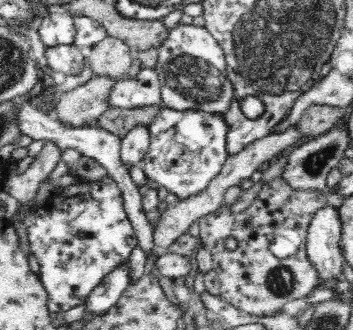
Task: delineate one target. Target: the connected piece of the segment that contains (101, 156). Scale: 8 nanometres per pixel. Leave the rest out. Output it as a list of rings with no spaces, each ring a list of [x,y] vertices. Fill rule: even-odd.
[[[29,103],[21,105],[19,111],[19,126],[21,126],[21,133],[28,135],[33,140],[50,141],[59,151],[65,151],[67,148],[75,148],[81,151],[81,154],[92,157],[98,161],[108,171],[115,183],[121,188],[121,193],[125,198],[125,210],[128,212],[128,217],[133,222],[133,229],[137,234],[137,241],[143,250],[145,250],[146,257],[151,253],[159,252],[159,249],[154,244],[153,232],[154,228],[151,225],[148,215],[144,211],[141,192],[139,192],[138,185],[133,181],[129,172],[123,167],[120,160],[120,143],[121,138],[109,133],[105,128],[92,128],[83,126],[75,126],[69,122],[63,122],[56,119],[55,116],[50,116],[38,110],[35,106],[30,106]]]

